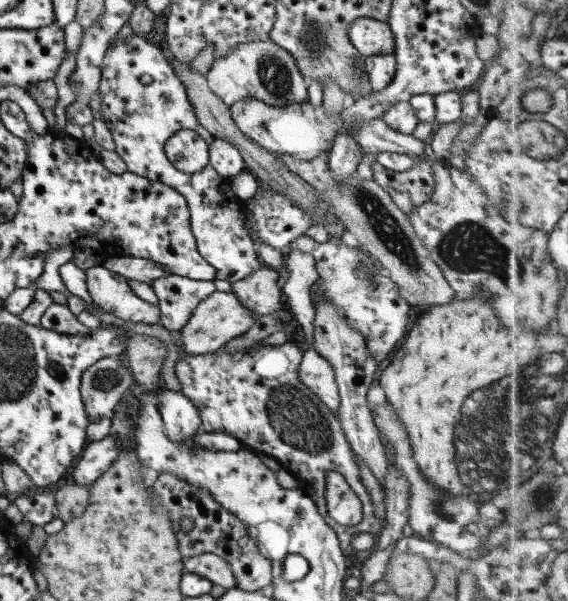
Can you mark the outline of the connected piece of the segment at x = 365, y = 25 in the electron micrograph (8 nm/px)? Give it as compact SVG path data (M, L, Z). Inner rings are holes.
M361 16L348 26L348 39L363 58L373 55L391 55L394 36L386 22Z

